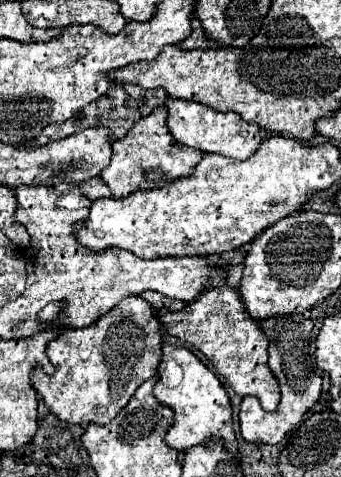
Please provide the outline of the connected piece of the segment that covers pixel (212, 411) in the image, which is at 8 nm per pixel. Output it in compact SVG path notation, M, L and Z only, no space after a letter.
M169 343L161 345L161 361L157 365L159 381L153 389L153 395L165 407L175 411L175 421L171 423L165 441L183 453L185 449L203 443L209 435L223 437L225 447L237 455L237 439L233 433L233 419L231 419L231 401L227 391L223 389L221 381L213 371L209 371L189 349L173 347Z

